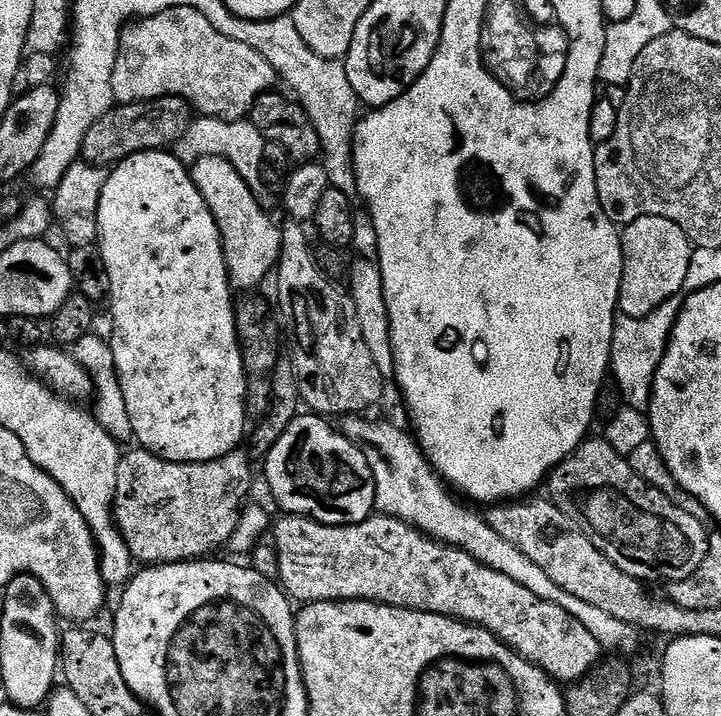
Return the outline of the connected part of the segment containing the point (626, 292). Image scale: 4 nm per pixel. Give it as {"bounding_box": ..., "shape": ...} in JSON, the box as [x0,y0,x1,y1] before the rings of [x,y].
{"bounding_box":[618,217,693,320],"shape":[[[642,217],[630,222],[623,231],[622,239],[624,273],[618,308],[623,315],[640,320],[684,292],[693,244],[674,221],[660,217]]]}

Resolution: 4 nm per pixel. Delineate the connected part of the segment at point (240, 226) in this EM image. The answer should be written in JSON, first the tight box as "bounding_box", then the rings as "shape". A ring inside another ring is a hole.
{"bounding_box":[191,156,281,290],"shape":[[[207,156],[196,161],[191,167],[192,181],[198,186],[199,192],[203,196],[208,209],[214,214],[215,222],[220,230],[221,240],[223,242],[224,257],[227,260],[228,278],[233,286],[233,289],[254,290],[267,275],[273,273],[277,267],[277,262],[281,252],[281,232],[280,226],[272,222],[271,218],[264,212],[264,206],[261,201],[256,199],[256,196],[246,186],[246,182],[242,181],[242,176],[234,170],[234,166],[230,165],[224,158],[217,156]]]}

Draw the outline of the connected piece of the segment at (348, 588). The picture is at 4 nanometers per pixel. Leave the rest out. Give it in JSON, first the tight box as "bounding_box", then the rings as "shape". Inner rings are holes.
{"bounding_box":[274,514,602,682],"shape":[[[286,514],[282,518],[274,524],[276,564],[280,567],[278,580],[293,601],[317,604],[319,600],[372,600],[375,604],[450,616],[493,632],[520,657],[529,660],[535,668],[541,668],[557,682],[581,680],[602,659],[598,638],[594,638],[594,634],[590,634],[578,618],[554,606],[554,602],[538,598],[538,594],[530,594],[530,590],[526,590],[526,586],[518,586],[514,578],[506,578],[506,574],[498,574],[498,570],[485,568],[462,549],[441,544],[398,518],[373,514],[357,524],[342,526],[319,524],[309,516]]]}

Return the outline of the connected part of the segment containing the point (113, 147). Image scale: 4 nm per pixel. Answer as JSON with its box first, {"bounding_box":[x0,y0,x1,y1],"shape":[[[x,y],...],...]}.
{"bounding_box":[83,96,194,166],"shape":[[[163,96],[157,100],[146,100],[143,104],[122,104],[112,109],[112,120],[102,117],[100,128],[92,132],[92,136],[86,134],[83,159],[89,164],[96,160],[96,152],[100,152],[100,144],[104,144],[104,152],[108,152],[108,161],[115,166],[126,159],[124,155],[124,132],[120,132],[120,120],[116,116],[140,116],[140,144],[148,144],[148,152],[159,152],[171,149],[186,134],[186,130],[194,119],[194,109],[182,98],[177,96]]]}

